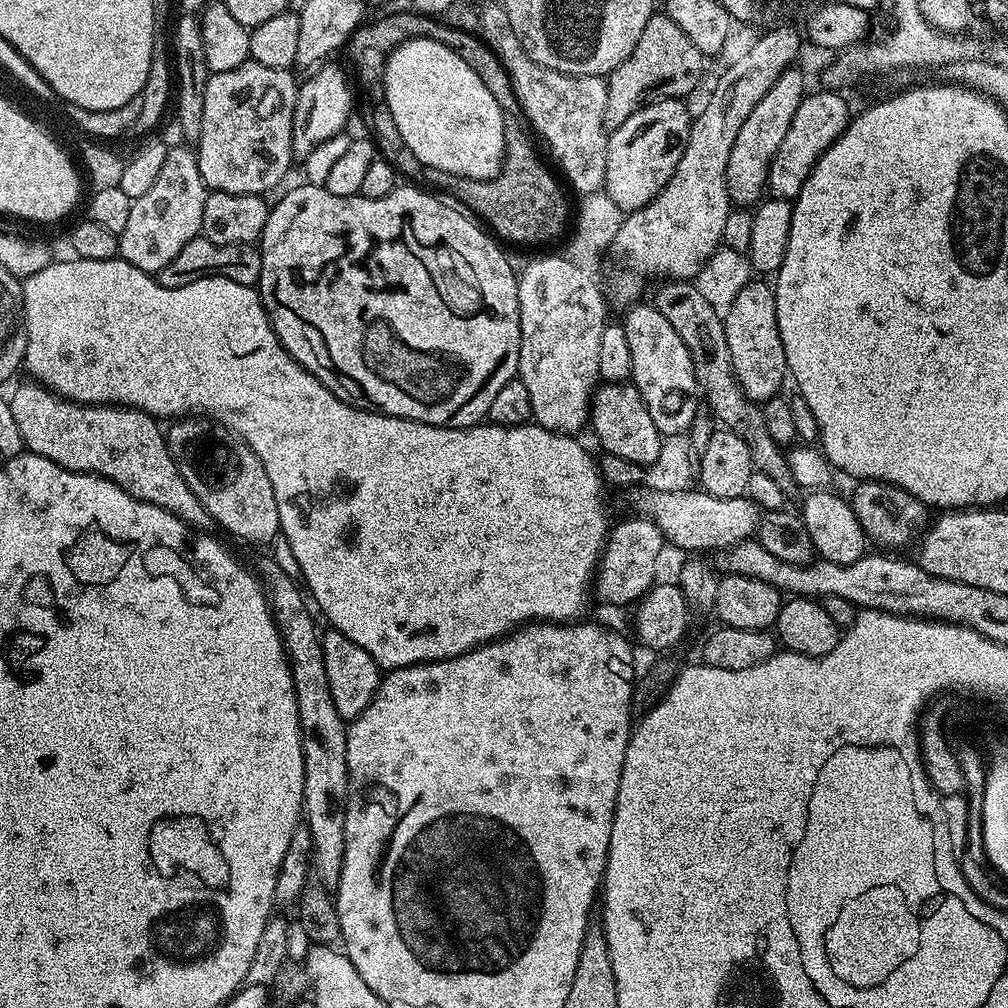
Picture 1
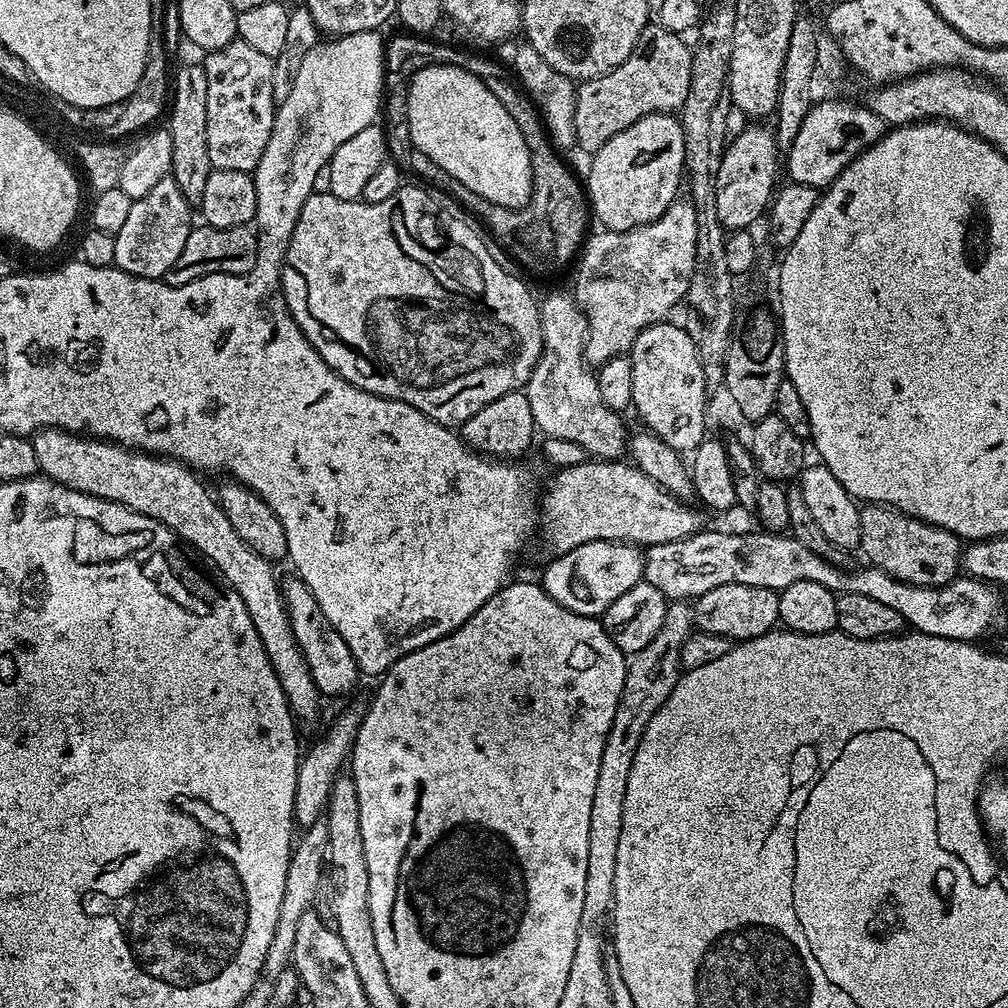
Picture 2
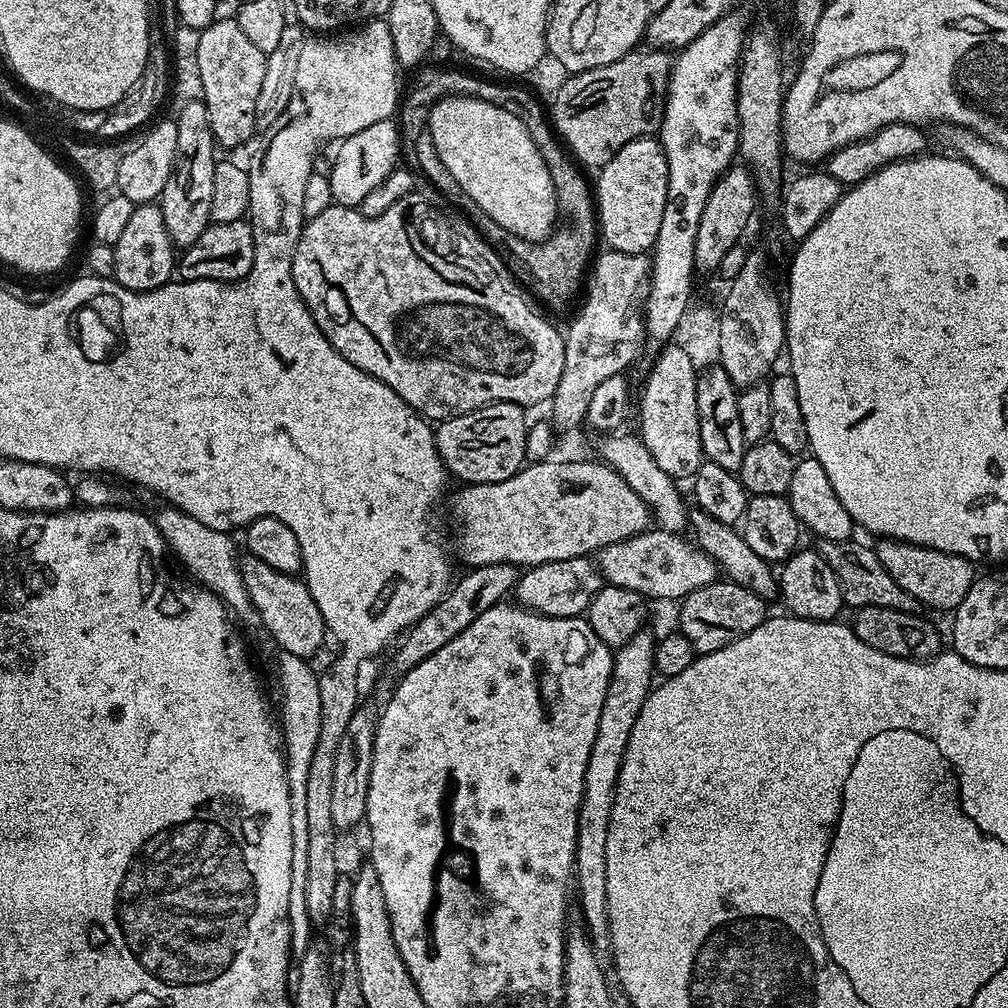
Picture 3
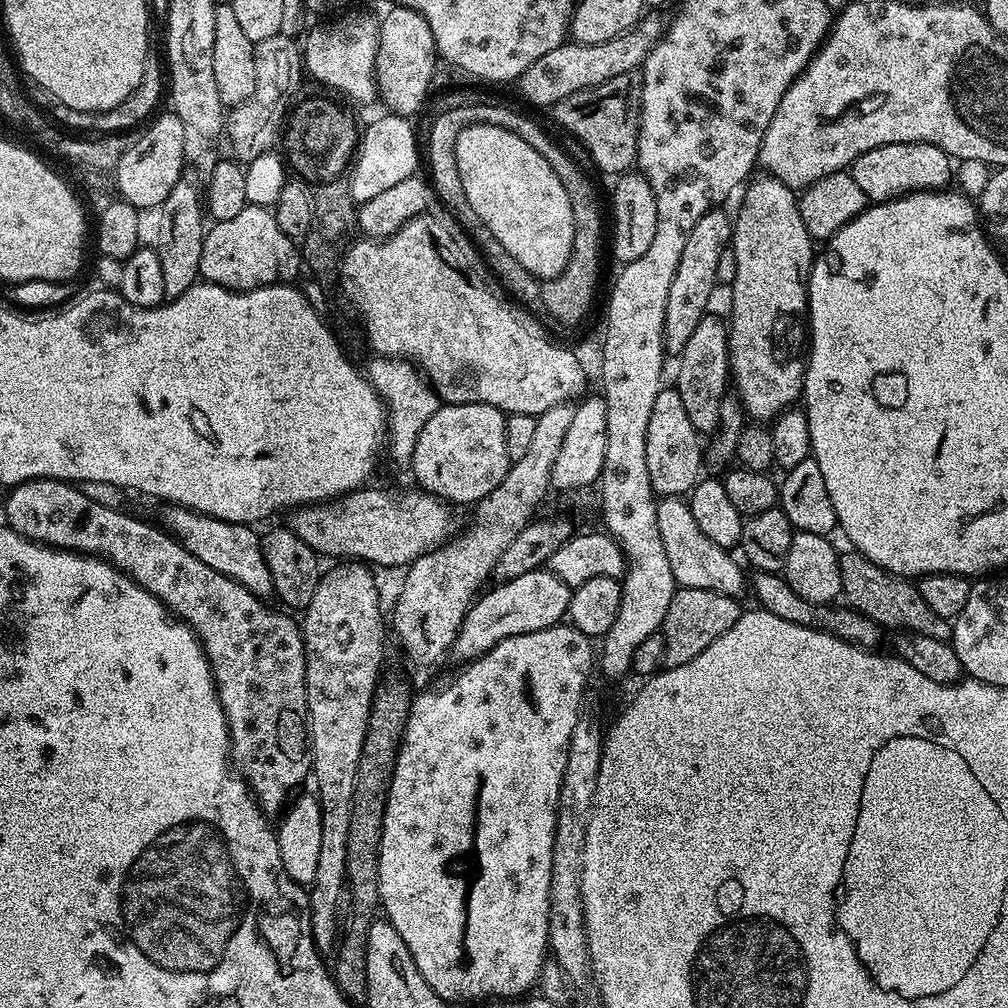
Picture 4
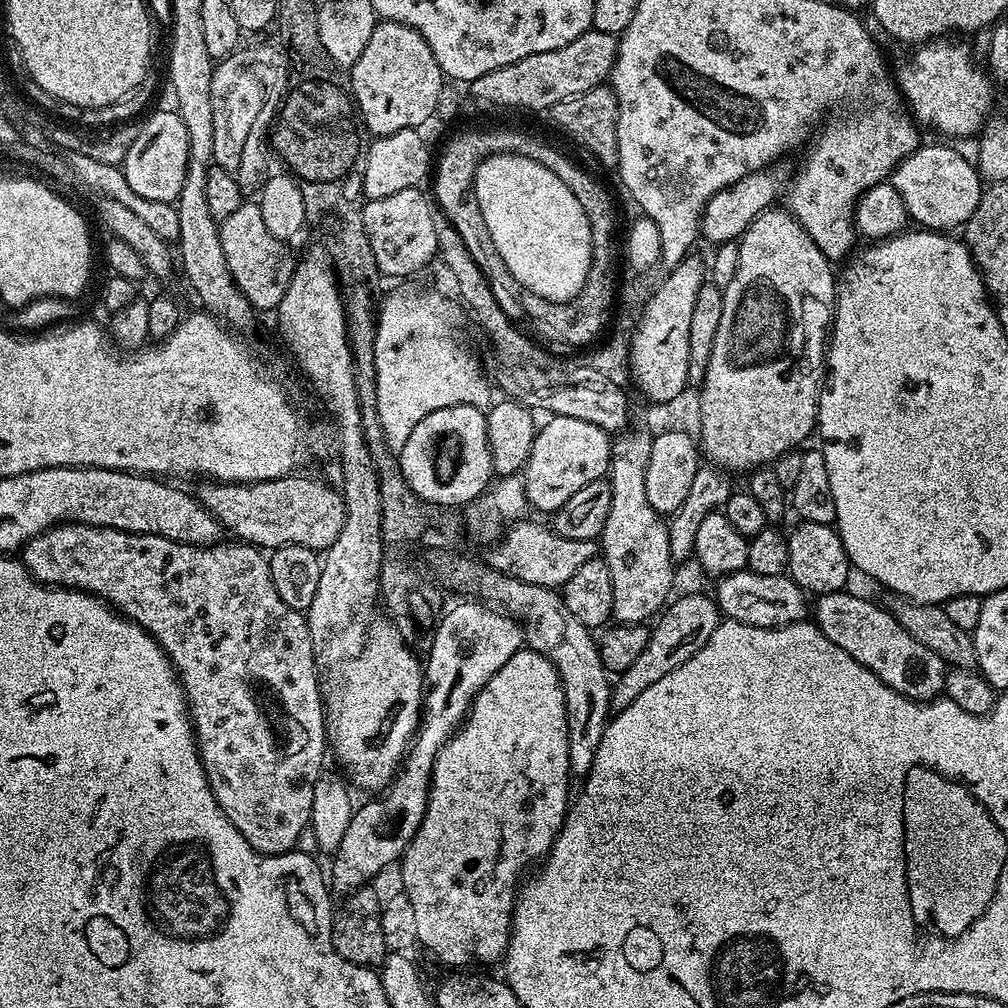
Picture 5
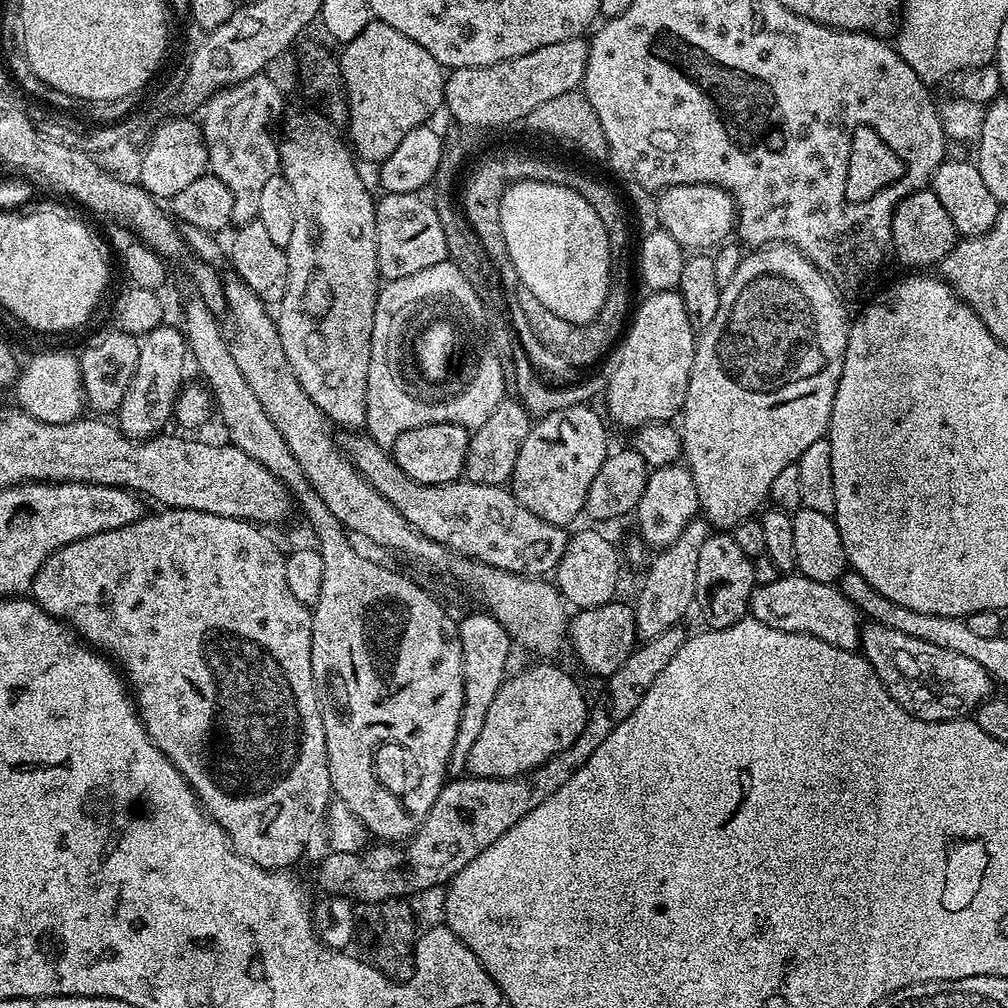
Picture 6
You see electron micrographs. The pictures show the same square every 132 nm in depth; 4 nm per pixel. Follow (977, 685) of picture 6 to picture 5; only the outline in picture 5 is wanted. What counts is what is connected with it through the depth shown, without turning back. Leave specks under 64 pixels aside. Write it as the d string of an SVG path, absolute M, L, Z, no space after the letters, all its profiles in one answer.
M848 591L826 592L815 597L816 629L898 694L921 702L937 699L944 692L944 659L934 654L930 646L922 646L922 642L914 639L887 607L879 608L874 601Z

